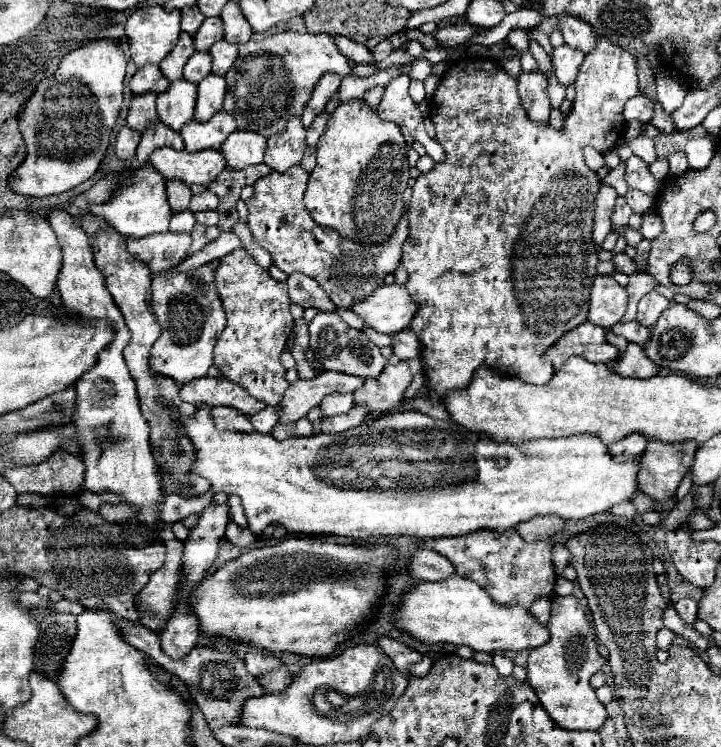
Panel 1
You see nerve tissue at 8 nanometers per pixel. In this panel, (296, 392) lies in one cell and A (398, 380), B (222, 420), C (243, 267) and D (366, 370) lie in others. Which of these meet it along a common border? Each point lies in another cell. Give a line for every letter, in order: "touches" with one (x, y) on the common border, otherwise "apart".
A: touches (360, 387)
B: apart
C: touches (283, 394)
D: touches (344, 373)

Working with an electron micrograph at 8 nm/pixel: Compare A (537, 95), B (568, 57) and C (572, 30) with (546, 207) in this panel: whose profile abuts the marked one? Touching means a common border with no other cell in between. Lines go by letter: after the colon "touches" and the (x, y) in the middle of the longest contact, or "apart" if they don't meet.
A: touches (524, 109)
B: touches (579, 69)
C: touches (593, 48)

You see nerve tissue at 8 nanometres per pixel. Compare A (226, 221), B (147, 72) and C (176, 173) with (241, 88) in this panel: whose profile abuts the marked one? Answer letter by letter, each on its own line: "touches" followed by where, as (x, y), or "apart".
A: apart
B: apart
C: apart

